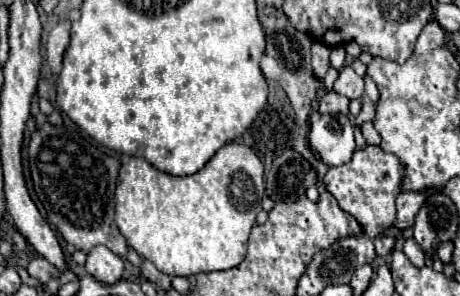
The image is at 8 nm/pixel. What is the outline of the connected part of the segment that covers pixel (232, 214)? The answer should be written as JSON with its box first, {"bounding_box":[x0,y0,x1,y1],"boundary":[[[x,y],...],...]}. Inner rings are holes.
{"bounding_box":[116,143,264,277],"boundary":[[[226,143],[194,175],[174,177],[154,169],[142,157],[124,157],[116,183],[116,225],[128,245],[152,261],[158,271],[170,277],[190,277],[196,273],[224,271],[236,267],[246,257],[246,245],[256,215],[262,211],[264,167],[256,153],[242,143]]]}

